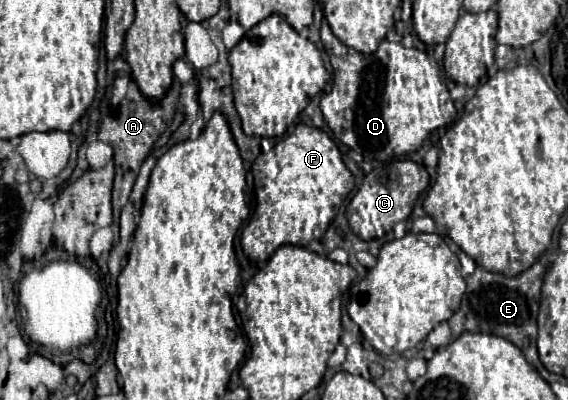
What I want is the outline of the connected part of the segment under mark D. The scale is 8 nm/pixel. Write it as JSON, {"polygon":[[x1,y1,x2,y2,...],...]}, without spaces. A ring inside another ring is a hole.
{"polygon":[[325,24,321,26,321,40,325,52,329,54,329,62,333,66,333,86,329,94,321,96,321,112,325,122,329,124,333,136,349,146,351,150,363,154,371,160,393,160,405,154,411,154,421,148,423,140,439,126,447,126,457,118,457,110,449,96,445,78,441,76,439,64,423,50,405,48,401,42,383,40,375,54,361,54,345,44,341,44,331,28]]}

